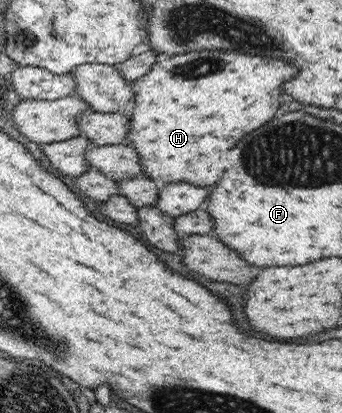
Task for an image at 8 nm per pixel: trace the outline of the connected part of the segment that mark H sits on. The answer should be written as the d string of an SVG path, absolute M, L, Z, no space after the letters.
M199 50L191 54L176 54L155 61L149 72L136 78L130 89L134 92L133 103L126 110L130 116L131 132L125 144L131 145L140 158L144 176L160 178L166 183L193 182L199 186L213 184L213 178L221 174L221 154L241 140L257 126L269 122L279 108L281 84L291 80L295 70L291 64L277 58L261 58L227 50Z

